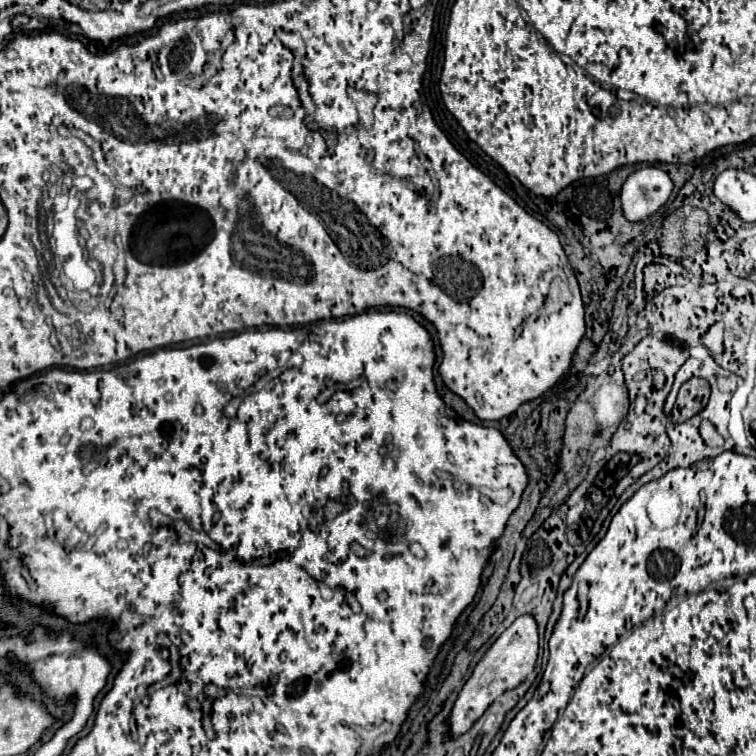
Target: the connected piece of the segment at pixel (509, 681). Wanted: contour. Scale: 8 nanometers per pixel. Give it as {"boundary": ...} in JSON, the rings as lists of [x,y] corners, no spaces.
{"boundary":[[[519,616],[495,642],[493,646],[485,652],[485,656],[477,662],[473,674],[469,676],[469,680],[463,684],[451,714],[447,718],[447,726],[453,738],[465,734],[479,718],[481,714],[489,708],[489,704],[499,698],[505,690],[513,690],[517,688],[529,672],[533,672],[535,662],[537,662],[537,654],[539,654],[539,634],[537,634],[537,624],[533,620],[533,616]]]}

